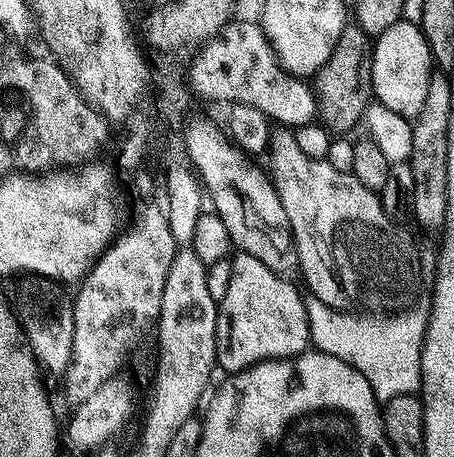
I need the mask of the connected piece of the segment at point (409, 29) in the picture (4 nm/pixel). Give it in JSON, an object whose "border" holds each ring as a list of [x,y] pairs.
{"border":[[[415,21],[390,24],[386,32],[375,35],[372,47],[372,93],[381,106],[398,112],[398,116],[415,120],[426,101],[426,88],[434,73],[430,44]]]}

